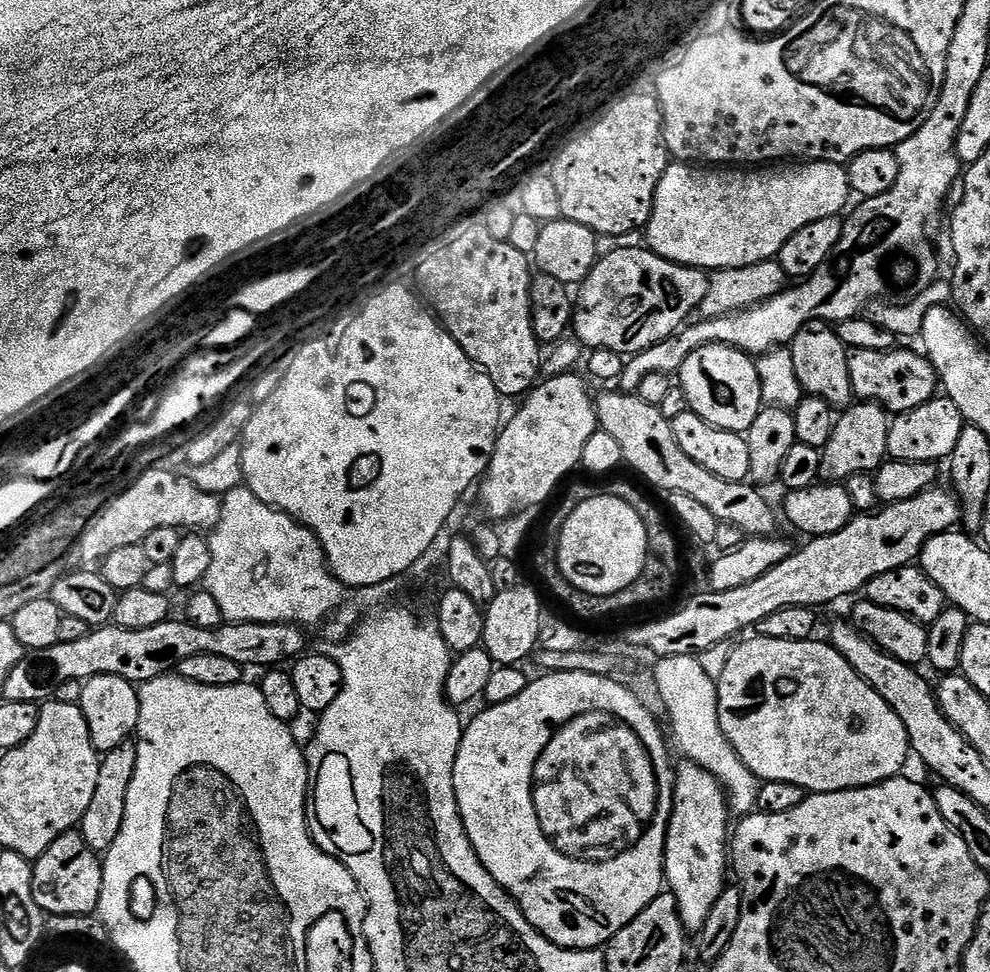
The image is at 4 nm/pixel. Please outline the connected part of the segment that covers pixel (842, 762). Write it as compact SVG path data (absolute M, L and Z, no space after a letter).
M759 634L753 635L753 637L753 640L741 639L739 641L741 644L737 643L733 647L720 679L716 681L716 693L718 694L718 722L722 734L726 734L730 746L734 746L734 750L738 750L738 758L742 758L742 762L746 762L746 766L753 772L757 780L761 782L769 780L794 782L794 786L802 786L805 793L811 794L814 792L841 792L851 788L865 788L871 784L881 784L884 780L899 777L903 773L900 771L903 770L908 756L910 760L910 745L902 718L898 718L898 714L894 714L894 710L890 710L890 706L882 698L882 694L875 692L852 669L850 662L846 662L846 658L842 658L842 654L838 654L838 650L833 648L831 643L824 641L823 644L819 638L779 640L778 638L766 638Z

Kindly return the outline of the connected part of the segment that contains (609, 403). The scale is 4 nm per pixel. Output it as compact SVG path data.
M615 391L595 397L596 419L602 431L612 435L618 446L622 446L627 467L632 467L646 483L661 488L664 494L677 492L694 498L694 502L706 506L706 510L714 514L716 521L738 526L749 537L771 536L777 531L776 516L759 487L748 482L718 478L718 474L710 474L710 470L698 466L698 462L694 462L694 458L689 458L682 451L682 446L678 446L672 422L662 418L659 408L650 406L650 402L642 402L640 396L631 392Z

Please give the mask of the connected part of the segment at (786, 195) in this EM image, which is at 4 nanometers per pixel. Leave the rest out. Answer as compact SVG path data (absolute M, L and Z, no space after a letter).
M814 160L811 162L796 162L791 166L781 168L784 168L781 172L768 172L772 170L709 170L704 166L693 166L683 162L669 163L668 169L664 171L656 187L656 197L652 203L652 217L646 225L647 247L651 251L657 252L662 258L672 260L675 264L682 264L685 268L698 268L701 270L749 268L755 264L760 264L764 260L779 257L782 246L786 246L786 242L790 242L790 238L794 234L798 234L798 230L802 230L802 226L810 226L810 222L818 222L818 218L840 216L849 207L848 196L850 197L850 189L848 187L848 169L845 165L831 164L825 160Z

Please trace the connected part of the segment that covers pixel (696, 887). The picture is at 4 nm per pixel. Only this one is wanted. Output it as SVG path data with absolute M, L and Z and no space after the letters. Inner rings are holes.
M684 762L675 769L675 783L671 785L672 813L668 823L666 834L666 846L664 847L664 878L667 891L678 902L680 917L685 929L695 934L706 926L706 918L710 918L710 909L726 887L724 875L730 872L730 824L728 828L728 816L730 809L726 803L725 793L722 791L716 779L707 772Z

